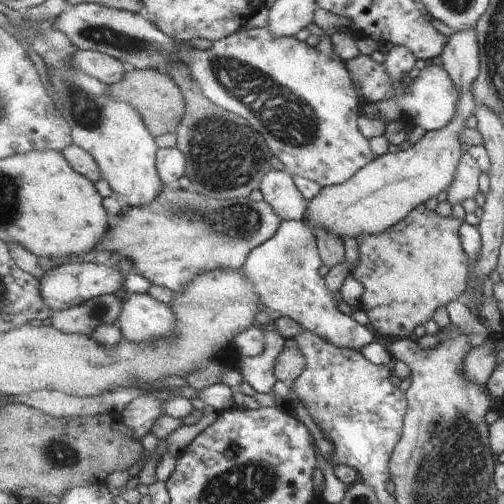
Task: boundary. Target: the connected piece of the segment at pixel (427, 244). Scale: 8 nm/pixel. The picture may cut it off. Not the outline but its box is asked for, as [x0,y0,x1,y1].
[352,205,471,339]

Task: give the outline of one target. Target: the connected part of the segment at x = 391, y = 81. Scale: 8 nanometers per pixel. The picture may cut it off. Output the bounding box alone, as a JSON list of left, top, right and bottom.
[346,52,460,133]

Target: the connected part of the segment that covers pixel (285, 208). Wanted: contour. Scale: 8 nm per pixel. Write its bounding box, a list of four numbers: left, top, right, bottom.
[260,170,308,221]

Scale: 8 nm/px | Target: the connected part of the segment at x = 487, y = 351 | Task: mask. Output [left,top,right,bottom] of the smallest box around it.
[464,336,497,388]

